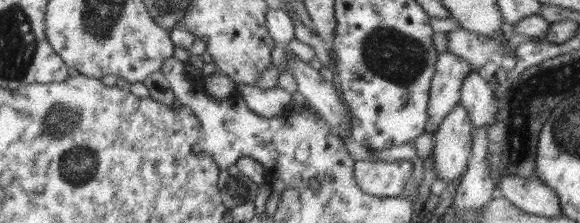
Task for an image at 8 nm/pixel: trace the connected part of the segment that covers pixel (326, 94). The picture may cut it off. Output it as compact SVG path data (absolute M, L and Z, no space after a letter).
M289 50L286 52L286 61L289 62L286 71L295 78L297 91L306 98L310 108L328 123L331 131L344 140L345 134L350 131L350 116L332 82L326 81L318 69L301 61Z

